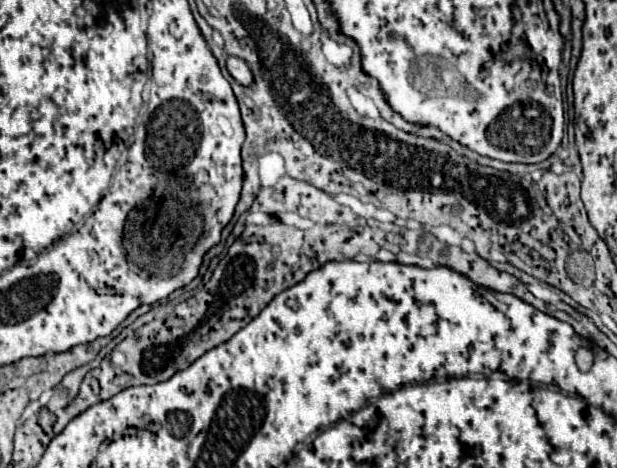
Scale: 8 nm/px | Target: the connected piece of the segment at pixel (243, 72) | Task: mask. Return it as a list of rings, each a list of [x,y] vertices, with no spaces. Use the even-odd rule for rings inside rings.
[[[230,55],[230,57],[226,59],[226,69],[228,69],[228,73],[230,73],[240,85],[250,85],[250,83],[252,83],[252,73],[250,73],[248,65],[246,65],[242,59]]]

